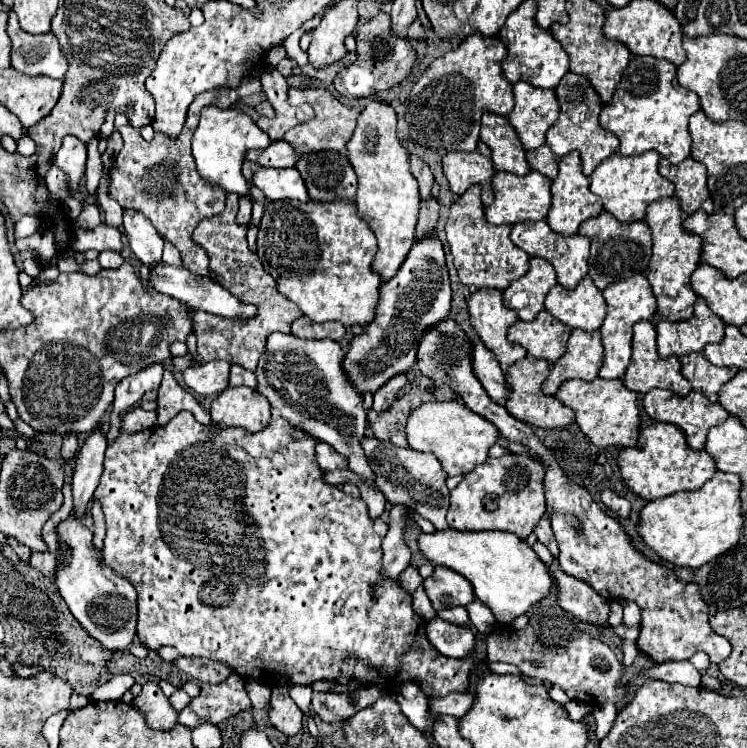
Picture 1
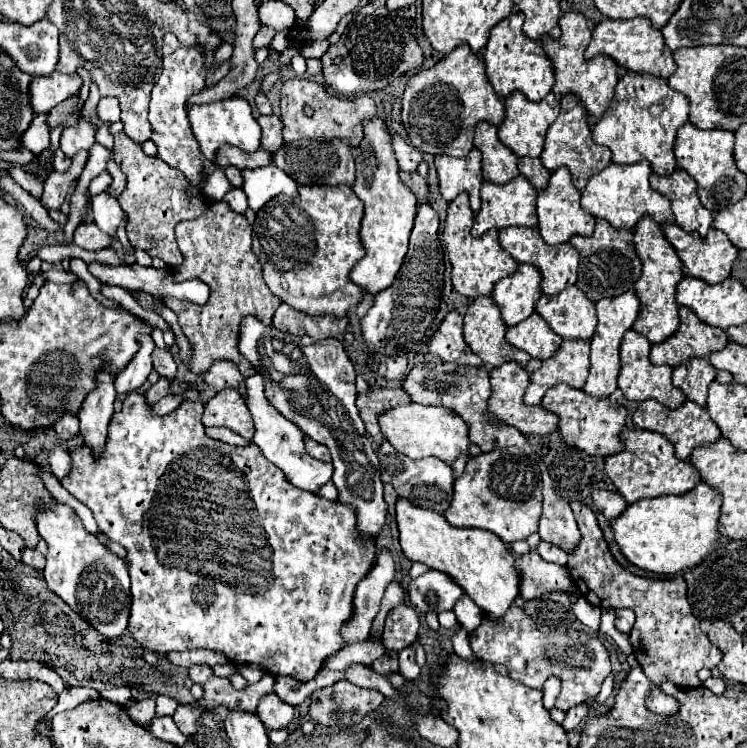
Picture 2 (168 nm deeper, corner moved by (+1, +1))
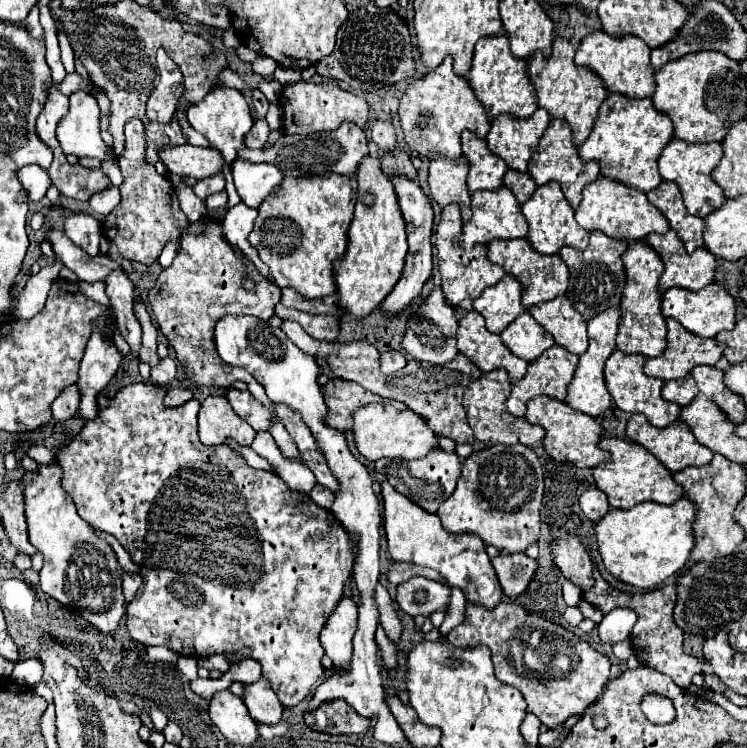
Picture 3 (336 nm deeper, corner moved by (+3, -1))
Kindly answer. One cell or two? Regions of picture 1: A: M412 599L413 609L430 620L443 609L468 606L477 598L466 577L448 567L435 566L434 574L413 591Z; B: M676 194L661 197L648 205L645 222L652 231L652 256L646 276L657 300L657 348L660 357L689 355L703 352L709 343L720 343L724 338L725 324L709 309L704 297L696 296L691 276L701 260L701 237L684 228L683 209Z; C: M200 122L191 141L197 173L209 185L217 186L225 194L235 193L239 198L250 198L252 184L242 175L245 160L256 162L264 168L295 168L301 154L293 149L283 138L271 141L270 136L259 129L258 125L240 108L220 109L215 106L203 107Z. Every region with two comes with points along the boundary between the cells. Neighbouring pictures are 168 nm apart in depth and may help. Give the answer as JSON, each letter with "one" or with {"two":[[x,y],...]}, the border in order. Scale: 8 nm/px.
{"A":{"two":[[423,585],[427,597],[436,612]]},"B":{"two":[[699,297],[693,305],[693,311],[689,318],[682,320],[661,318],[656,320]]},"C":{"two":[[271,141],[264,148],[252,148],[246,154],[247,159]]}}

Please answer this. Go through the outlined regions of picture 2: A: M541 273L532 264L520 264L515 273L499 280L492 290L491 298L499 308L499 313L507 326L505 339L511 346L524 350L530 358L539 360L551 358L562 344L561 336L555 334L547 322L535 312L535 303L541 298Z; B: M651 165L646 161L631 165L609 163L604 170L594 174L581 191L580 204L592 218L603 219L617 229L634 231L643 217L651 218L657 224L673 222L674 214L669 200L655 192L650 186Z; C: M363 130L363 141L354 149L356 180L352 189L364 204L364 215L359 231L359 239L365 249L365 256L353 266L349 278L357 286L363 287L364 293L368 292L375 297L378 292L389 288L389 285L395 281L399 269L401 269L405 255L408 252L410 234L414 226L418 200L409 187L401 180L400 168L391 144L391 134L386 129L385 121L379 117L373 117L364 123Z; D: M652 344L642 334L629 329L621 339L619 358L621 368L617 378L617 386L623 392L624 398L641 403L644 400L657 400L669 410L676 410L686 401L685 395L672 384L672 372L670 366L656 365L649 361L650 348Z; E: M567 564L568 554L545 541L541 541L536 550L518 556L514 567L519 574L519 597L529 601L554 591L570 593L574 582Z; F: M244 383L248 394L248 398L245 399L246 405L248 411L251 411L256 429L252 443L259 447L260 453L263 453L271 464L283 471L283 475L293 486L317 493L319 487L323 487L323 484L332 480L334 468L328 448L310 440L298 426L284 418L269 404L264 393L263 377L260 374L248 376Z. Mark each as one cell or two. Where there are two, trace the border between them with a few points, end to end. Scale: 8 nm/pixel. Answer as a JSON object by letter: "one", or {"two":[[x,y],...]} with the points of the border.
{"A":{"two":[[534,311],[521,321],[507,327]]},"B":"one","C":"one","D":"one","E":{"two":[[535,551],[547,561],[565,567]]},"F":{"two":[[305,436],[302,439],[304,451],[314,458],[331,463]]}}

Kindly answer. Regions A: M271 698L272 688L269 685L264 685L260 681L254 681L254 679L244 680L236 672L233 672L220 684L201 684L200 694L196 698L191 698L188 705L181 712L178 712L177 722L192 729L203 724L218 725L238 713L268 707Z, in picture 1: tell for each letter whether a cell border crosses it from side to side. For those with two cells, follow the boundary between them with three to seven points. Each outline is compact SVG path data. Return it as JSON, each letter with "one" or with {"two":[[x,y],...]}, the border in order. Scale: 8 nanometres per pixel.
{"A":{"two":[[245,680],[245,689],[252,708]]}}

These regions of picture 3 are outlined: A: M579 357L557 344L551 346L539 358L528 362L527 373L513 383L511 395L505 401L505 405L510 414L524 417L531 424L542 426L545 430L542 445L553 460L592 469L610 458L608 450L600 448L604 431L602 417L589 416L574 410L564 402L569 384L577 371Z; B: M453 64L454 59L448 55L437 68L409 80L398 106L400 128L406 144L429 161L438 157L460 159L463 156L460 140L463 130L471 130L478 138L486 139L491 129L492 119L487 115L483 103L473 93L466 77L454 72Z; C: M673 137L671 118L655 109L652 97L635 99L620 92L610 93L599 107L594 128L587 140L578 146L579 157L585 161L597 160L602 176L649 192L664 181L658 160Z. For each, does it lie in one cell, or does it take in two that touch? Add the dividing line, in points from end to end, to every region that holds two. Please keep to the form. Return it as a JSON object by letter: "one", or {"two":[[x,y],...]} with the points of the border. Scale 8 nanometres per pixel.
{"A":{"two":[[563,401],[550,395],[539,394],[526,404],[524,416]]},"B":"one","C":"one"}

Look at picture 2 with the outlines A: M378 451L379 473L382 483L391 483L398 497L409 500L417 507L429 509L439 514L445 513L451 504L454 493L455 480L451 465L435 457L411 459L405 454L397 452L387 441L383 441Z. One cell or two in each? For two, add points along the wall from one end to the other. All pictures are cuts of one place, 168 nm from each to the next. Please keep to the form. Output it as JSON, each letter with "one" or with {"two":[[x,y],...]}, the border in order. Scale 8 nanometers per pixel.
{"A":"one"}

